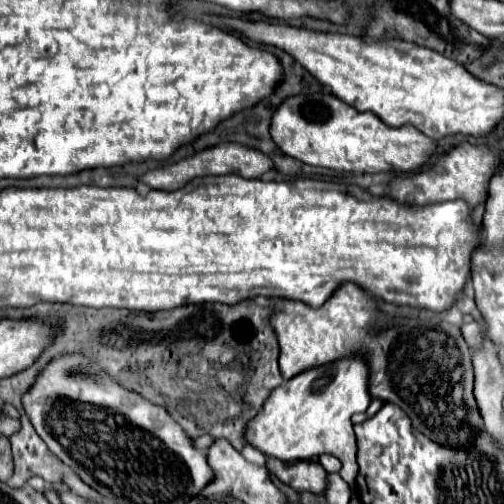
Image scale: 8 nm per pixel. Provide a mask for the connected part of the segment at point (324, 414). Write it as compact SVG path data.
M350 354L284 380L280 388L272 390L272 396L264 402L262 412L250 420L248 426L254 434L246 436L248 444L282 462L310 460L312 456L328 452L340 458L342 478L348 484L354 484L358 476L358 448L350 418L356 412L366 412L372 402L368 392L368 376L368 360L362 354Z

